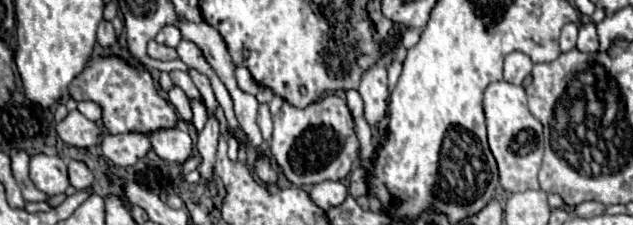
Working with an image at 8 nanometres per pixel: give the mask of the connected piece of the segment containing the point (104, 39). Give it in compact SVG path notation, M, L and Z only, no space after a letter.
M102 21L102 23L98 25L98 43L100 43L102 47L112 47L112 45L116 45L116 35L114 35L112 23Z

